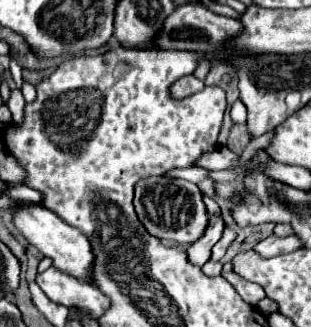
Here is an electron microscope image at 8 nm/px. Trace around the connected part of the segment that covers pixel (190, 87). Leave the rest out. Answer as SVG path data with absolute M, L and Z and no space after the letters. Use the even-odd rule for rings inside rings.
M185 76L185 78L179 78L173 86L171 86L171 96L181 100L181 98L187 98L199 90L203 90L203 82L197 80L195 76Z

